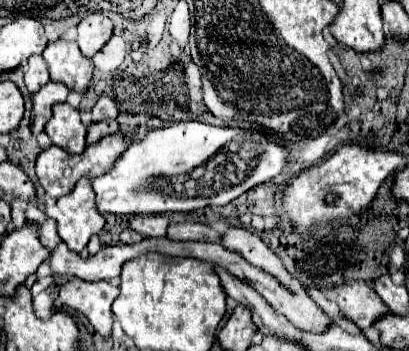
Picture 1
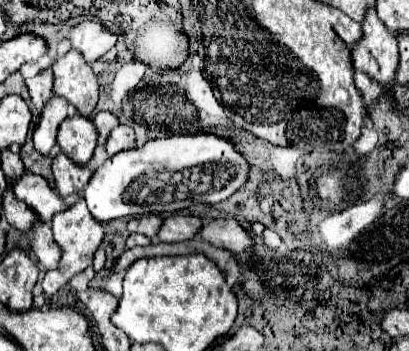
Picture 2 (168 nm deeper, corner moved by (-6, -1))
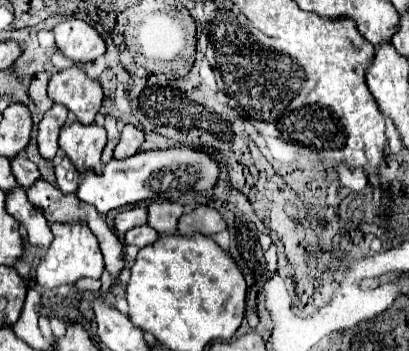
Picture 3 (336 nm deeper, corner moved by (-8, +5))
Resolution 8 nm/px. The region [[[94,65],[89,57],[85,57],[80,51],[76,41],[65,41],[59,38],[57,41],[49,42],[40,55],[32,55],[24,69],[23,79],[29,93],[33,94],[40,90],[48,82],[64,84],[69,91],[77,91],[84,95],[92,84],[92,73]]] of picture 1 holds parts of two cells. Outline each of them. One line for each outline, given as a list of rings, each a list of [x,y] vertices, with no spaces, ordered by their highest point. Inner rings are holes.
[[[59,38],[49,42],[42,52],[46,61],[50,81],[64,84],[69,91],[84,95],[92,84],[94,65],[89,57],[80,51],[76,41],[65,41]]]
[[[32,55],[24,69],[23,79],[29,93],[33,94],[50,82],[49,69],[40,55]]]

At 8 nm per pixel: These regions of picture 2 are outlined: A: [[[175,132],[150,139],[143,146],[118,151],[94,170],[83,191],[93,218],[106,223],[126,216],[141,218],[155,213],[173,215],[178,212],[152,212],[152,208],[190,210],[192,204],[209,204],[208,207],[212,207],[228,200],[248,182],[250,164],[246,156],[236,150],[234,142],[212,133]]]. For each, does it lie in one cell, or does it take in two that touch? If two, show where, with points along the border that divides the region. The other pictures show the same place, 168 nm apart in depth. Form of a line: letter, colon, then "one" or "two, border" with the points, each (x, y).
A: one

